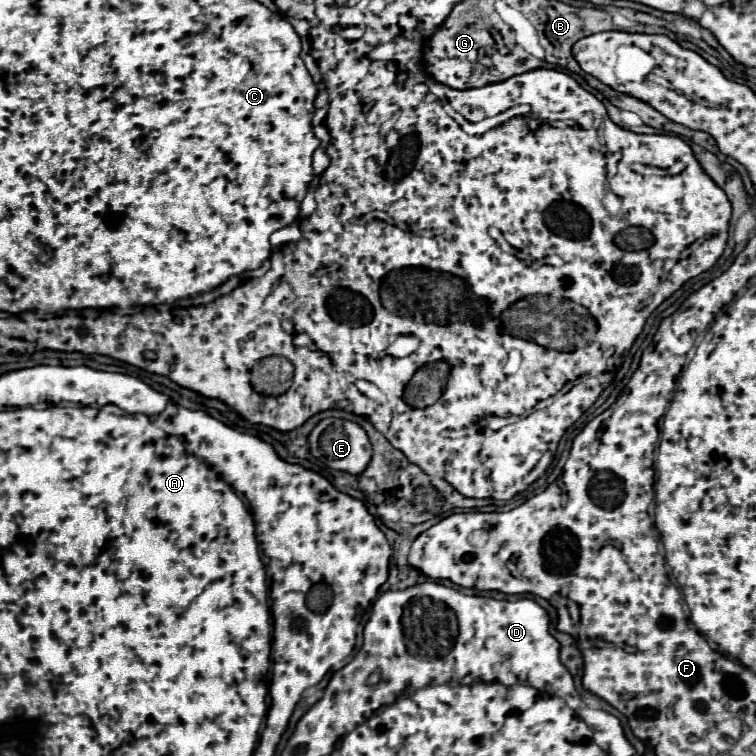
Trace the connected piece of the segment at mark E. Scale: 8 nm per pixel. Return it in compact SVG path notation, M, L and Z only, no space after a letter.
M334 417L322 419L312 429L312 433L308 435L308 445L310 445L310 453L318 461L328 465L330 469L348 471L352 475L360 475L366 469L366 465L370 463L370 459L372 459L372 445L368 441L366 431L358 423L348 421L348 419L346 421L344 419L334 419Z

